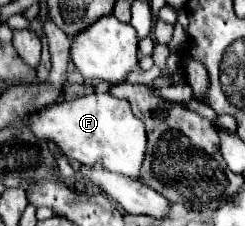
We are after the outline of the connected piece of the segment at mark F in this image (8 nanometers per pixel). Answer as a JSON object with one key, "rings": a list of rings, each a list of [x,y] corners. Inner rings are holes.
{"rings":[[[90,93],[74,101],[52,103],[38,115],[30,117],[30,129],[36,137],[52,141],[68,159],[86,167],[100,163],[104,169],[130,179],[140,179],[142,161],[146,157],[144,123],[130,111],[126,99],[110,97],[108,93]]]}

